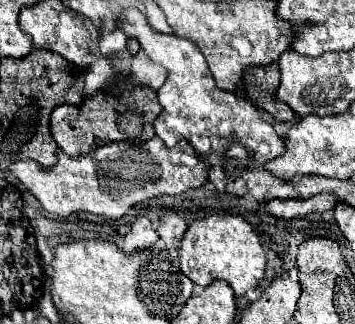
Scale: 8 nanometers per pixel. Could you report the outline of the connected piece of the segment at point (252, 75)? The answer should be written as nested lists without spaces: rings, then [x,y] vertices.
[[[278,64],[250,68],[244,74],[244,90],[246,90],[248,98],[260,110],[272,114],[278,122],[292,122],[298,116],[296,116],[296,112],[292,108],[288,108],[288,104],[284,104],[282,100],[276,98],[278,86],[280,86]]]

